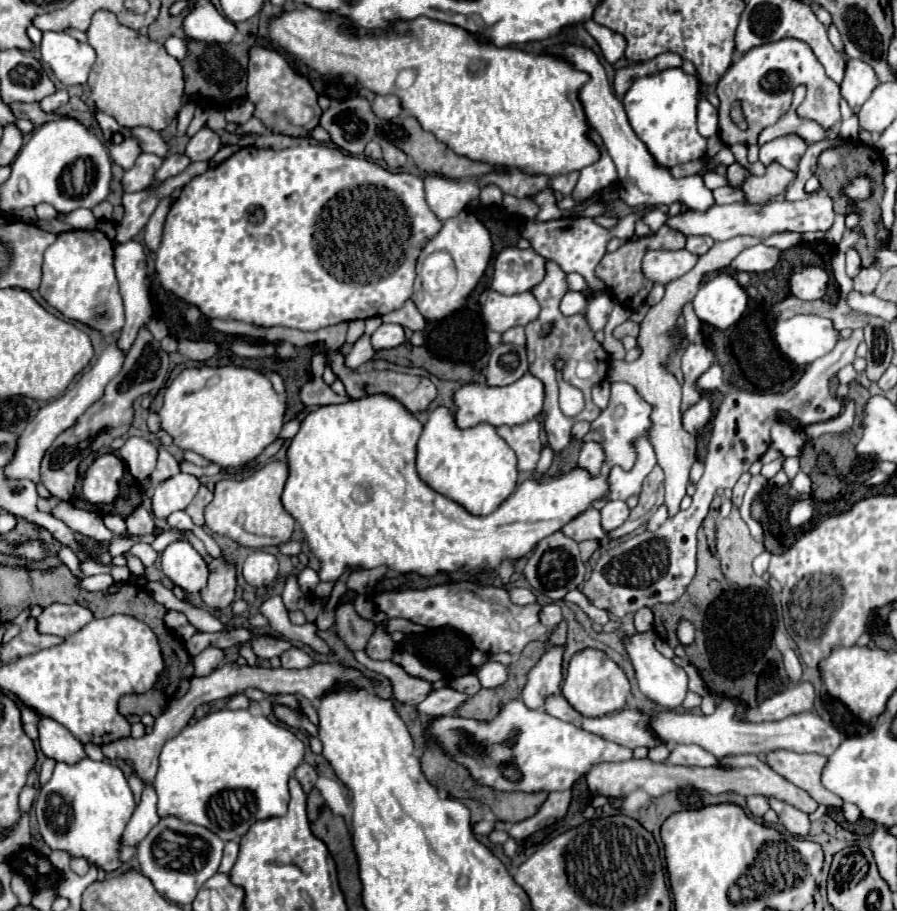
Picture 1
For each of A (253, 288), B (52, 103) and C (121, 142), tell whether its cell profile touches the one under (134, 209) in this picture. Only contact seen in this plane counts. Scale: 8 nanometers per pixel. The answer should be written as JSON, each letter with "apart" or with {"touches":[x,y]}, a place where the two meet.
{"A":{"touches":[195,176]},"B":"apart","C":"apart"}

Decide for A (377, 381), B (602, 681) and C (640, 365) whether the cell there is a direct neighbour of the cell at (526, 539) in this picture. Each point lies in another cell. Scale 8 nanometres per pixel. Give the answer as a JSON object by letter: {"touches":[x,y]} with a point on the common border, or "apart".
{"A":{"touches":[386,394]},"B":"apart","C":{"touches":[640,396]}}

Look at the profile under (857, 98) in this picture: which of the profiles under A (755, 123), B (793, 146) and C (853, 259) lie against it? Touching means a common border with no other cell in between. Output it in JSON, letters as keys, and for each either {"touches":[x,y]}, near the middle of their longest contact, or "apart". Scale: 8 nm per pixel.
{"A":{"touches":[840,91]},"B":"apart","C":"apart"}

